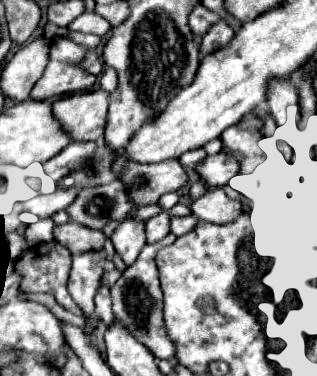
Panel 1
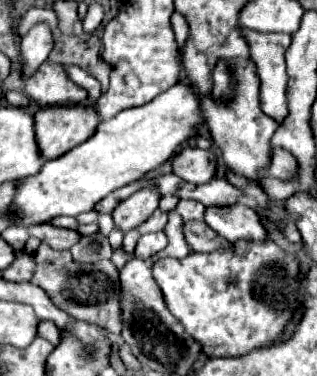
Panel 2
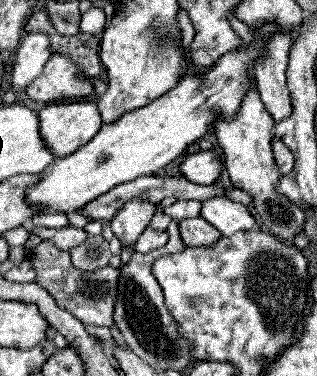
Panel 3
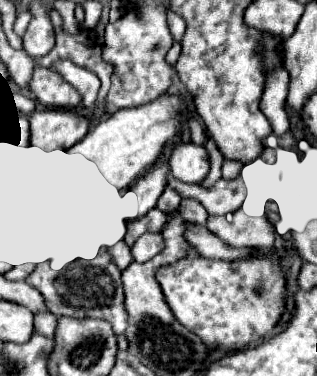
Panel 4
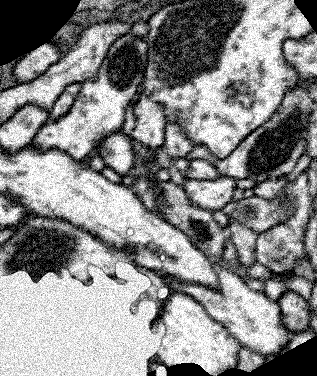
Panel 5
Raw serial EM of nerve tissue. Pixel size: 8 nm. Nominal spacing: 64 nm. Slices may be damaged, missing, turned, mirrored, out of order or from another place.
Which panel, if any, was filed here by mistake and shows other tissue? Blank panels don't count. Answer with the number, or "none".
none

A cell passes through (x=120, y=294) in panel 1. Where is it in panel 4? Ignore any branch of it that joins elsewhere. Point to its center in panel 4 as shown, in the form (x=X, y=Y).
(x=157, y=338)

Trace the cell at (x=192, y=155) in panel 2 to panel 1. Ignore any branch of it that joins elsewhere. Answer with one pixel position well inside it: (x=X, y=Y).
(x=217, y=171)

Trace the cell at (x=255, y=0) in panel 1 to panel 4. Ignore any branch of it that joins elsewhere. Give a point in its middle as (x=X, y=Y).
(x=275, y=15)

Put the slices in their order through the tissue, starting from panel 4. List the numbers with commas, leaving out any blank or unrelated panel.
4, 2, 3, 5, 1

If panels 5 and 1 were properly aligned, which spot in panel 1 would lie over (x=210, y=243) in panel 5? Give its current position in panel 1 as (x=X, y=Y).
(x=86, y=207)

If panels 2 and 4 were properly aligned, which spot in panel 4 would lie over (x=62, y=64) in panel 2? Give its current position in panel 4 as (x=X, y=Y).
(x=62, y=64)

